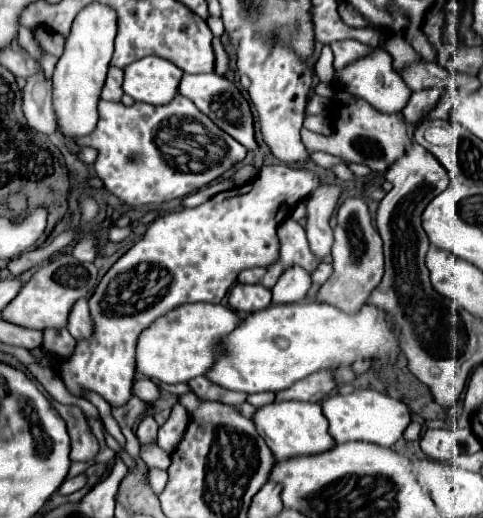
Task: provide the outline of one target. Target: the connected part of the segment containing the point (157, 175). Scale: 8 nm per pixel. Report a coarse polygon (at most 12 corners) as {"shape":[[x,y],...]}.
{"shape":[[184,96],[98,102],[78,146],[128,206],[184,198],[246,148]]}

